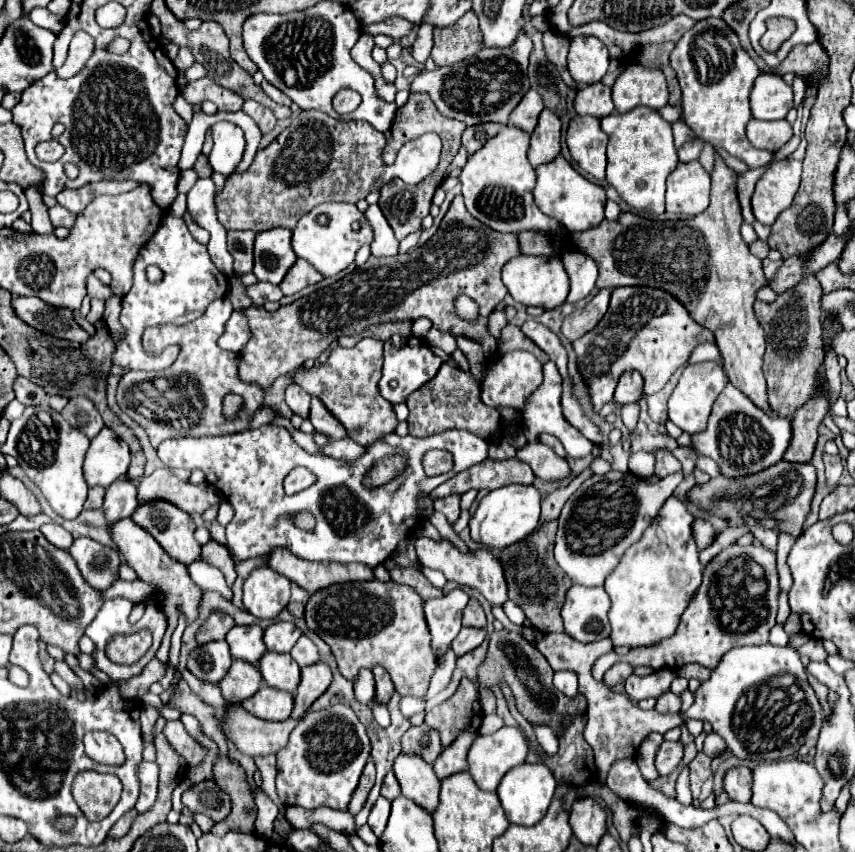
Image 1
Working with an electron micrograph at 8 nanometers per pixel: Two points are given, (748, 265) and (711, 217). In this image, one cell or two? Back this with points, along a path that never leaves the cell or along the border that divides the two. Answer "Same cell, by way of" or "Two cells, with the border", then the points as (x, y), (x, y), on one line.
Same cell, by way of (724, 250)

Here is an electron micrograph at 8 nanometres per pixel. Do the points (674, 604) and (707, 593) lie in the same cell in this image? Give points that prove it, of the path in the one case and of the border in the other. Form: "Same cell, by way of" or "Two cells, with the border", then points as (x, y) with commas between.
Two cells, with the border (632, 649), (656, 647), (676, 633), (681, 615), (688, 608), (690, 600), (692, 600), (701, 586), (703, 568)

